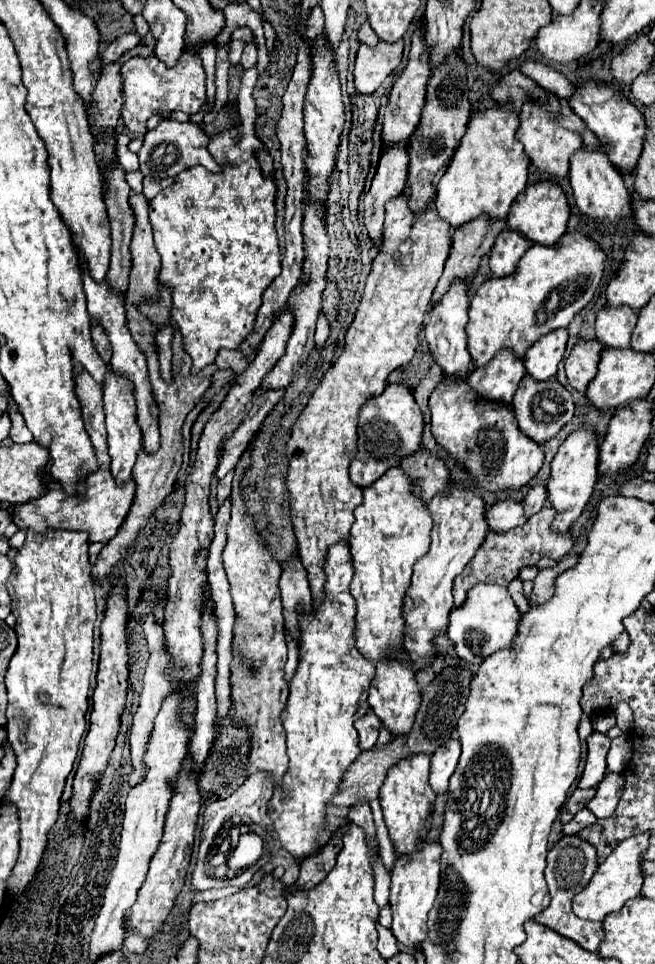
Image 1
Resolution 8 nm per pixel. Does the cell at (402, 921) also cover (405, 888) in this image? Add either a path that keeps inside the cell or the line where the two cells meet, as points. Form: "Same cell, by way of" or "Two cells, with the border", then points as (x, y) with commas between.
Same cell, by way of (406, 905)

